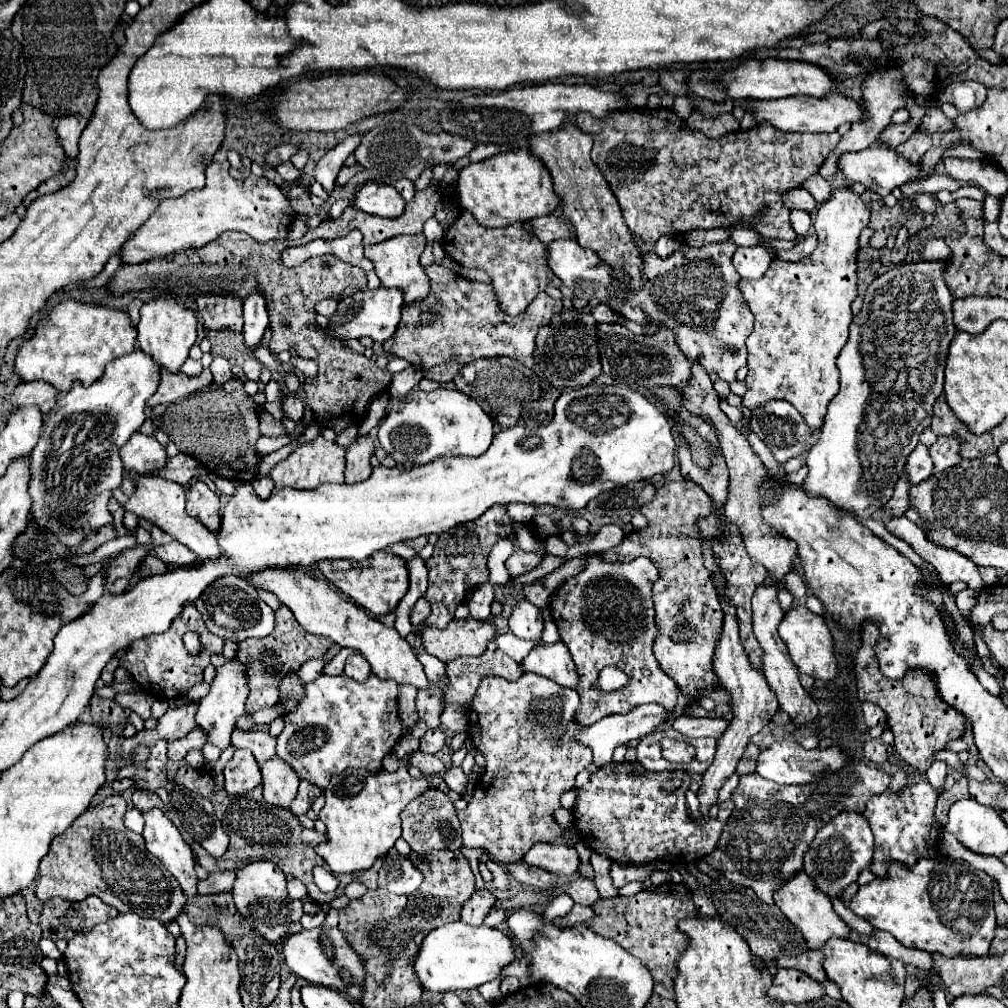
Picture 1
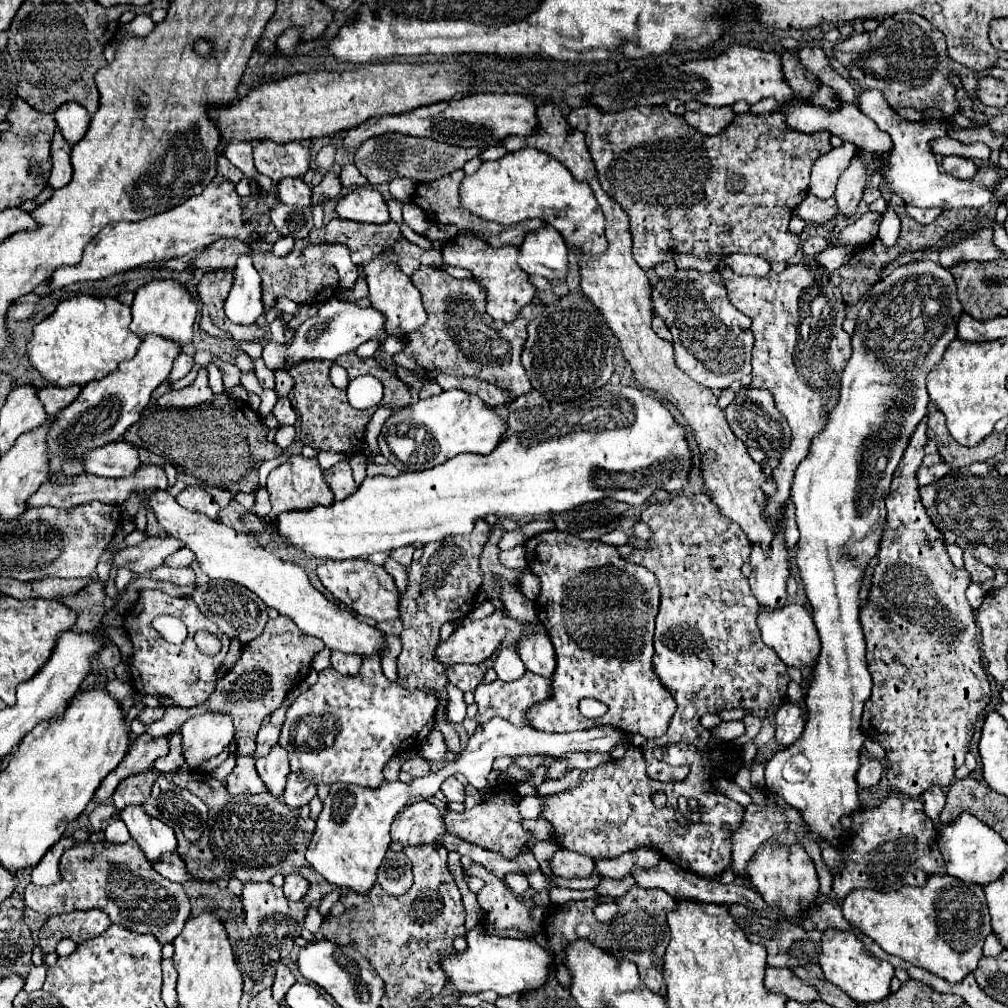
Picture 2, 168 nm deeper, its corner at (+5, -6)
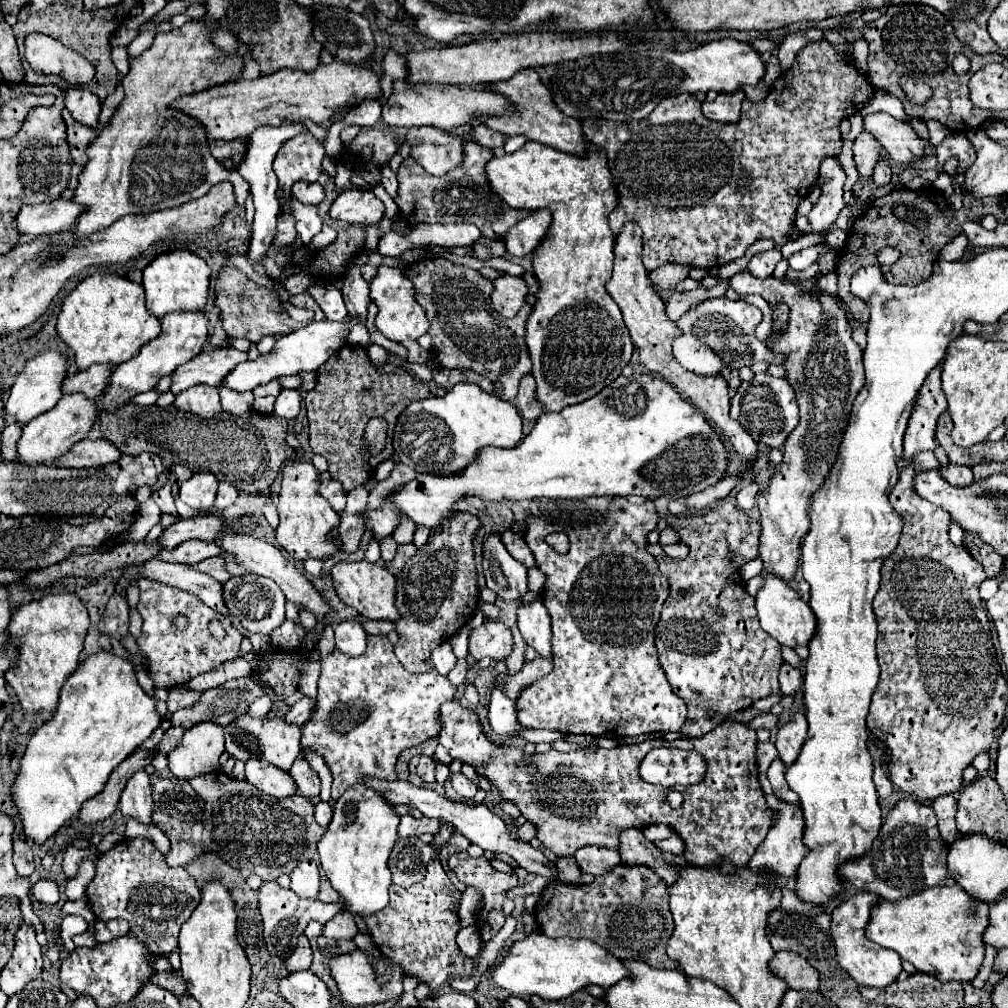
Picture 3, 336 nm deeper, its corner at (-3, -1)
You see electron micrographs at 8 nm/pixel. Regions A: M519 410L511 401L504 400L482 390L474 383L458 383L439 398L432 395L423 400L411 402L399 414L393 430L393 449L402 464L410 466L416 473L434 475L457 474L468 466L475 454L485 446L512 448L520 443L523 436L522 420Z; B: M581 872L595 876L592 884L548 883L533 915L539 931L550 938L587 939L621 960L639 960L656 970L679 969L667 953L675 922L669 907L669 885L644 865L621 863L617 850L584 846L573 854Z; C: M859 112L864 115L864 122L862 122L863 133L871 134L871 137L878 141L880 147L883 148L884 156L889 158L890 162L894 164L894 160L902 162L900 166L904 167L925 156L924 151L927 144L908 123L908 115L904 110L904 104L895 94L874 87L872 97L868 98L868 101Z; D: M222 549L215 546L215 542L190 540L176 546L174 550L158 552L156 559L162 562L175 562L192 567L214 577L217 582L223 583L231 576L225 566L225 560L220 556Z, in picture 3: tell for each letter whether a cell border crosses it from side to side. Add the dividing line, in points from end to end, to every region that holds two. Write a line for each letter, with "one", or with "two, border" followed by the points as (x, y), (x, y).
A: one
B: two, border (620, 863), (607, 871), (595, 877)
C: two, border (864, 115), (875, 110), (881, 110), (907, 123)
D: two, border (219, 555), (204, 558), (191, 566)

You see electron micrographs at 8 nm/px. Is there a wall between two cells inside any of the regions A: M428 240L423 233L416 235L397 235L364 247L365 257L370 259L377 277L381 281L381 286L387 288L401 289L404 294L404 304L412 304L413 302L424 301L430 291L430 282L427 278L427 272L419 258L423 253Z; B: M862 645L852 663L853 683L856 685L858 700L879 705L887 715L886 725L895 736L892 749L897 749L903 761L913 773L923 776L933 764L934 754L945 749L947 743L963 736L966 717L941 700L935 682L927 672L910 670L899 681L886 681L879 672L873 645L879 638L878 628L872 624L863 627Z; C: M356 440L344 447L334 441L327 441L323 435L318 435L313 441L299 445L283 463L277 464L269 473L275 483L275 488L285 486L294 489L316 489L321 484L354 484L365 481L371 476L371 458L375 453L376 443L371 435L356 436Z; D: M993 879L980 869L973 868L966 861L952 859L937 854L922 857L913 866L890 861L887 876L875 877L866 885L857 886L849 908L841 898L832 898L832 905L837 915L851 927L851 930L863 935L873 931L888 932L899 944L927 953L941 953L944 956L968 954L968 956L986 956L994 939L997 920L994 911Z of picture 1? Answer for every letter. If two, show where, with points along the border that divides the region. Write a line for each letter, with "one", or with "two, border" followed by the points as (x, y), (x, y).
A: one
B: one
C: two, border (346, 447), (343, 471), (344, 481)
D: two, border (849, 907), (862, 917), (876, 929)

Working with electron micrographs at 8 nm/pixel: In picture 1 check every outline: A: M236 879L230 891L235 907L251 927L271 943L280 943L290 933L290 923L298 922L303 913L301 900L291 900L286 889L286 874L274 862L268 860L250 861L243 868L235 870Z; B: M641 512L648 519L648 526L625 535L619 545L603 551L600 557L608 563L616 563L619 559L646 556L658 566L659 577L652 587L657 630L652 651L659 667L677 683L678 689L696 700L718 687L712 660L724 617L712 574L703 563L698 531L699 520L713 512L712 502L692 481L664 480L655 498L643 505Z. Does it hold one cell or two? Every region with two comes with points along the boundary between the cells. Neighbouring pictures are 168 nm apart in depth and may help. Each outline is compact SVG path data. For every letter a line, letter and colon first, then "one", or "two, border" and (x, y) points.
A: one
B: one

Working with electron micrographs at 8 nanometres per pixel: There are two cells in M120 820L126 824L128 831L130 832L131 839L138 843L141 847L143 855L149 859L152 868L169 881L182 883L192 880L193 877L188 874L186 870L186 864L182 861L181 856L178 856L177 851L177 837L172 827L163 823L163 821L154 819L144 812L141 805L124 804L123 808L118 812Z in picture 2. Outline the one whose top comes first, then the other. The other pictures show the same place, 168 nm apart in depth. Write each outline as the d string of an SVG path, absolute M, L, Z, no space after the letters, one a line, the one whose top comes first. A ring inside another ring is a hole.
M124 804L118 813L119 819L126 824L131 839L138 843L150 862L155 862L163 854L176 853L177 837L172 827L162 820L150 817L141 805Z
M177 853L163 854L158 860L151 862L151 866L159 875L172 882L184 884L185 881L190 881L193 878L188 874L186 864Z

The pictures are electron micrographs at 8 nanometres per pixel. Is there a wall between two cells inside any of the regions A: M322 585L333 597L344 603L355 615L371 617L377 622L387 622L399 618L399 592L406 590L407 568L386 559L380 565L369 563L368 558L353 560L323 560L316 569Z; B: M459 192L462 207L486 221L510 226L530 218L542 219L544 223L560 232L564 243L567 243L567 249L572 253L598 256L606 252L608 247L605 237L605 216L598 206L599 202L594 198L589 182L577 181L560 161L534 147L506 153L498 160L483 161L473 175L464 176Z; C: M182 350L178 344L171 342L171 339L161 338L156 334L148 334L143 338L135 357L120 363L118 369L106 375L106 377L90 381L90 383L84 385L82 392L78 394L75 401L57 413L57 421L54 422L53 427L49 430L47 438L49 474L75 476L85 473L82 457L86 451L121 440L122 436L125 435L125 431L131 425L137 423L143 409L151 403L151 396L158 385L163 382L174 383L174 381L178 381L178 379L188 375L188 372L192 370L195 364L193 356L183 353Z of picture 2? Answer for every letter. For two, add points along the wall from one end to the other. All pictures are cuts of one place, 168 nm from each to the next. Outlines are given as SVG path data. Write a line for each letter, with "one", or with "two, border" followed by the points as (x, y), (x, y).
A: two, border (381, 567), (393, 580), (398, 592)
B: one
C: two, border (182, 352), (174, 360), (165, 381)

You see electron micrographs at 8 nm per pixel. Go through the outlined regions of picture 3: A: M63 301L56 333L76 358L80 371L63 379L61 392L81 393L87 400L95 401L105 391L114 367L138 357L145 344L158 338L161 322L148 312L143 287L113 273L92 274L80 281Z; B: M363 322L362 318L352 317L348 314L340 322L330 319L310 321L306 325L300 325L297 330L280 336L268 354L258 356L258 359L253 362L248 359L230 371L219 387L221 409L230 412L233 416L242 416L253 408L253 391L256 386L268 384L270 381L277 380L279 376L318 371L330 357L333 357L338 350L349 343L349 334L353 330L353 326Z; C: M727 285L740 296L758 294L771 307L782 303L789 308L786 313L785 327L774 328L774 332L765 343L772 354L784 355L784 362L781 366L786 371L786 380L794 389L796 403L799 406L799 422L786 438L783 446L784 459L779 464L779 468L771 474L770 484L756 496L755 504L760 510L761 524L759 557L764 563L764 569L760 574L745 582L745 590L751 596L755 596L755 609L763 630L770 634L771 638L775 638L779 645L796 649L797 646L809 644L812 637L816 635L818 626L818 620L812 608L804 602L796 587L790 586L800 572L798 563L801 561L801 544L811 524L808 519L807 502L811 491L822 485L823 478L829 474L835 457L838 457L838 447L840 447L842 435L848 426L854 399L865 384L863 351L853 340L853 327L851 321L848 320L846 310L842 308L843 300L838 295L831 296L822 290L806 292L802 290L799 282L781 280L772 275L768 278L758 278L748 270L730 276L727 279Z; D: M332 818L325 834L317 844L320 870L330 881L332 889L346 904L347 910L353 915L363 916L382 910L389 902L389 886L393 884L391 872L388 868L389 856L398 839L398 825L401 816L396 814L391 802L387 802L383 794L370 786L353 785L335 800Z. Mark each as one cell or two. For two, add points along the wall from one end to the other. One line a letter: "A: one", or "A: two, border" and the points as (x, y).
A: two, border (114, 366), (112, 364), (93, 364), (80, 371)
B: two, border (222, 385), (229, 386), (237, 391), (252, 391)
C: two, border (789, 584), (769, 573), (765, 578), (763, 586), (755, 595)
D: one

